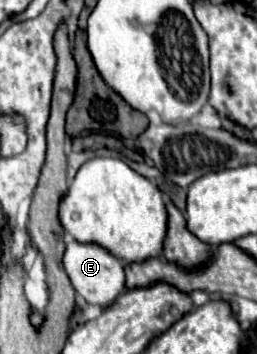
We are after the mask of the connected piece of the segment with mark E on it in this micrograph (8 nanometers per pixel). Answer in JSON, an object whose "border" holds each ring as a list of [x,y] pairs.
{"border":[[[68,241],[66,251],[62,257],[62,265],[66,275],[70,277],[72,287],[86,299],[90,305],[98,307],[108,307],[122,291],[124,291],[124,263],[118,261],[112,253],[106,249],[92,245],[92,243],[78,243],[78,241]]]}

